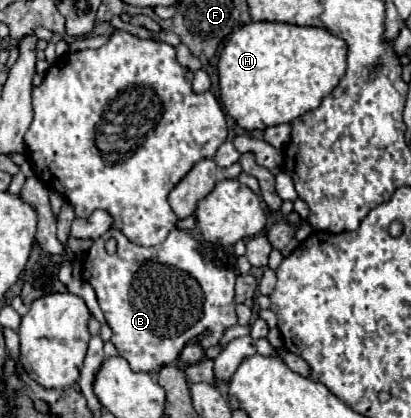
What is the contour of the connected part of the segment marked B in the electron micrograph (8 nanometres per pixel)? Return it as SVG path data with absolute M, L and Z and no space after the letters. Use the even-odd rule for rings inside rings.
M112 228L102 238L96 238L92 242L92 248L88 250L88 256L84 260L82 276L96 290L98 304L102 306L106 322L114 334L112 344L134 372L160 372L162 366L178 360L186 344L202 344L202 348L206 350L210 346L216 346L228 328L238 326L234 302L234 272L218 268L212 262L204 260L204 256L198 252L196 240L188 232L178 228L174 228L162 244L148 248L132 244L130 240L126 240L126 236L122 236L122 232ZM110 238L118 240L116 254L106 252L106 240Z

